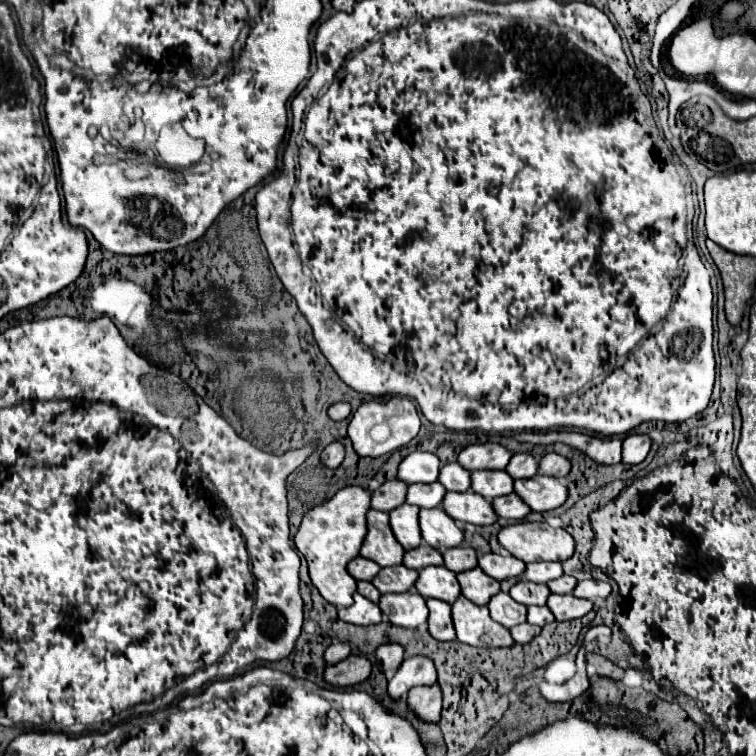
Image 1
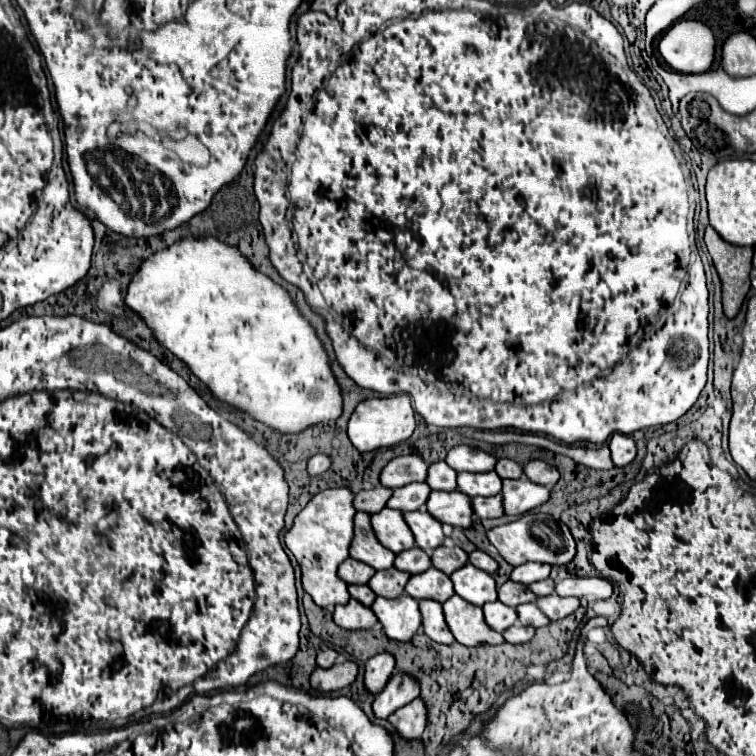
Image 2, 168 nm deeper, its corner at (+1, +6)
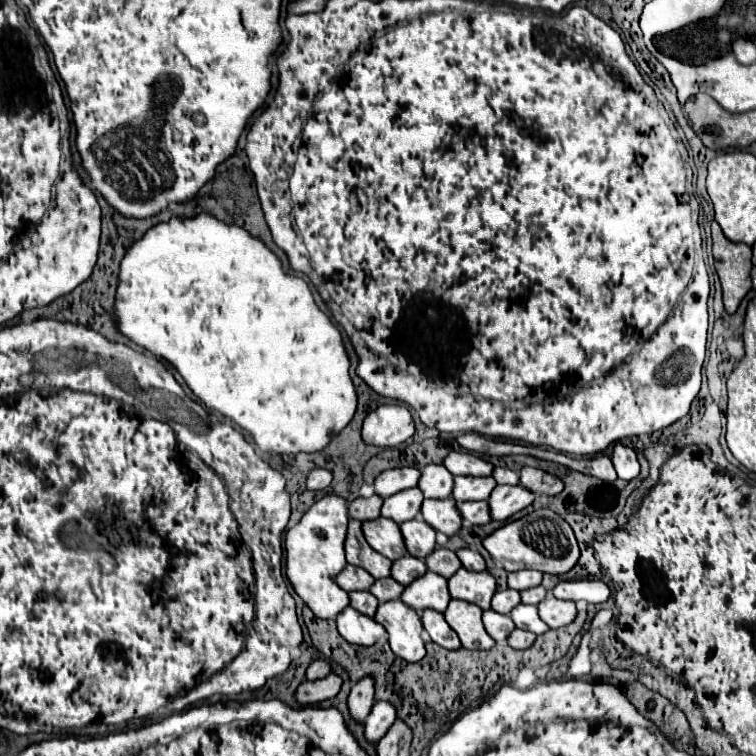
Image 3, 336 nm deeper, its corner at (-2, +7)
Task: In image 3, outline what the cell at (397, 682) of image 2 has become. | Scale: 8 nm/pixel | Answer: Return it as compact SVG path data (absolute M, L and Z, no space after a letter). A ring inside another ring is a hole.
M375 701L367 721L365 721L365 737L369 741L379 741L385 731L393 725L397 719L397 709L389 701Z

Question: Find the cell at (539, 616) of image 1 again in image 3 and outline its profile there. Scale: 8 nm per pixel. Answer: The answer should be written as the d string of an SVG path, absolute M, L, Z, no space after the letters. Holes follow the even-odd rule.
M519 603L513 611L511 611L511 617L515 621L515 625L519 629L527 629L527 631L533 631L535 635L543 635L549 631L549 627L545 625L545 621L541 621L539 613L537 613L537 607L533 605L523 605Z

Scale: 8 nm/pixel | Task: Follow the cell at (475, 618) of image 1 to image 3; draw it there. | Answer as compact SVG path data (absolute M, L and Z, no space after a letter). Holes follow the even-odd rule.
M451 599L445 611L445 619L459 635L465 649L491 649L495 645L495 641L487 635L483 627L481 609L477 605L465 603L461 599Z

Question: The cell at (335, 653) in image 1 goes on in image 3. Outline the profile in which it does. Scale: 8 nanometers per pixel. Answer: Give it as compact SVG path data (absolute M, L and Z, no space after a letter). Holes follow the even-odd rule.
M315 659L309 669L307 669L307 679L313 681L313 679L321 679L325 677L327 673L331 673L331 663L325 661L325 659Z

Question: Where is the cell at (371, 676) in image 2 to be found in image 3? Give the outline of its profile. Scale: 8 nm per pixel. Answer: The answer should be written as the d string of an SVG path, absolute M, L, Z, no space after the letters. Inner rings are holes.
M363 677L361 681L357 681L353 687L351 687L351 693L349 693L349 711L351 715L357 719L357 721L365 721L365 717L369 715L371 707L373 707L373 701L375 701L375 685L373 685L373 677Z

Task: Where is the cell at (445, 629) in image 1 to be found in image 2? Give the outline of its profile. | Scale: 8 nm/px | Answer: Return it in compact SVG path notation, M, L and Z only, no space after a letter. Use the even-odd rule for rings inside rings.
M422 600L420 614L422 614L422 628L428 638L432 638L438 644L452 644L454 642L454 636L450 634L450 630L446 630L446 620L442 618L442 604Z

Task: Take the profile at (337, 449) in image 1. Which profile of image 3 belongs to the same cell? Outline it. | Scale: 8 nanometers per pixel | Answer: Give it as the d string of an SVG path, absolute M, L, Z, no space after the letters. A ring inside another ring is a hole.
M315 467L315 469L311 469L311 473L307 475L307 489L313 489L313 491L325 489L325 487L331 483L331 479L333 479L331 471L321 469L321 467Z

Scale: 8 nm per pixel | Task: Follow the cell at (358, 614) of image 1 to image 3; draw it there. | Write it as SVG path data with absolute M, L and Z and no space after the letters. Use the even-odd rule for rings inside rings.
M351 605L337 615L337 629L345 641L363 647L377 643L385 635L385 627L381 623L377 623L373 617L357 613L357 609Z

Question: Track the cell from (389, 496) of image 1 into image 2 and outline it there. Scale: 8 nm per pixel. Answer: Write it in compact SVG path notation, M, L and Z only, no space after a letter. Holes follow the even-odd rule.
M378 486L374 490L362 490L362 492L358 492L354 496L354 508L358 512L376 514L376 512L380 512L386 506L390 496L392 496L392 492L388 488L384 488L384 486Z

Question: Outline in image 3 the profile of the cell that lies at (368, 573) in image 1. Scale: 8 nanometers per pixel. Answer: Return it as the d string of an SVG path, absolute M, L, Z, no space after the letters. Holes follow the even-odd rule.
M347 565L339 575L337 575L337 585L345 591L363 591L373 585L373 575L365 573L365 569L357 569L353 565Z

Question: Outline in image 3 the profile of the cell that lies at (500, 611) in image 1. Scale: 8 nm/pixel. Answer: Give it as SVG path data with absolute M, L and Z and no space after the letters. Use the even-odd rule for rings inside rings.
M493 609L483 611L483 625L487 629L487 633L495 639L495 641L503 641L509 637L509 633L515 629L513 619L509 615L497 613Z

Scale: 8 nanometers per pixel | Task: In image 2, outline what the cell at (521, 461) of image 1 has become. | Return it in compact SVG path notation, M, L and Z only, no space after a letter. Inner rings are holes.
M502 458L498 460L496 464L496 474L504 480L504 478L510 478L510 480L516 480L516 478L522 478L522 466L518 466L514 460L508 460L508 458Z

